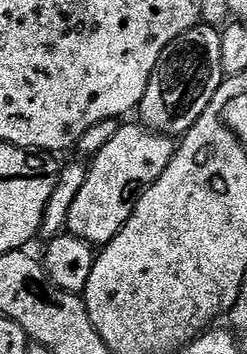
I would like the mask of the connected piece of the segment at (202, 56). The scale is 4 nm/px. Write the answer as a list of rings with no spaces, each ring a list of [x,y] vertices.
[[[200,25],[175,39],[162,53],[160,64],[150,77],[146,97],[138,108],[143,126],[169,137],[182,137],[206,113],[206,105],[214,101],[214,93],[225,81],[222,69],[220,31],[215,26]]]

